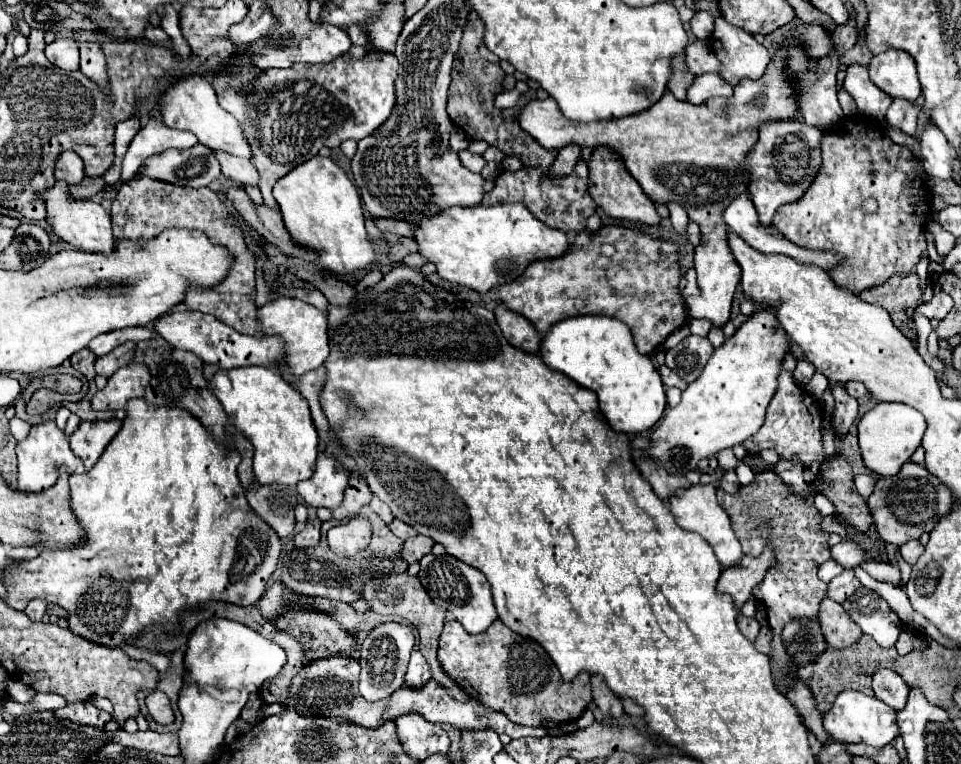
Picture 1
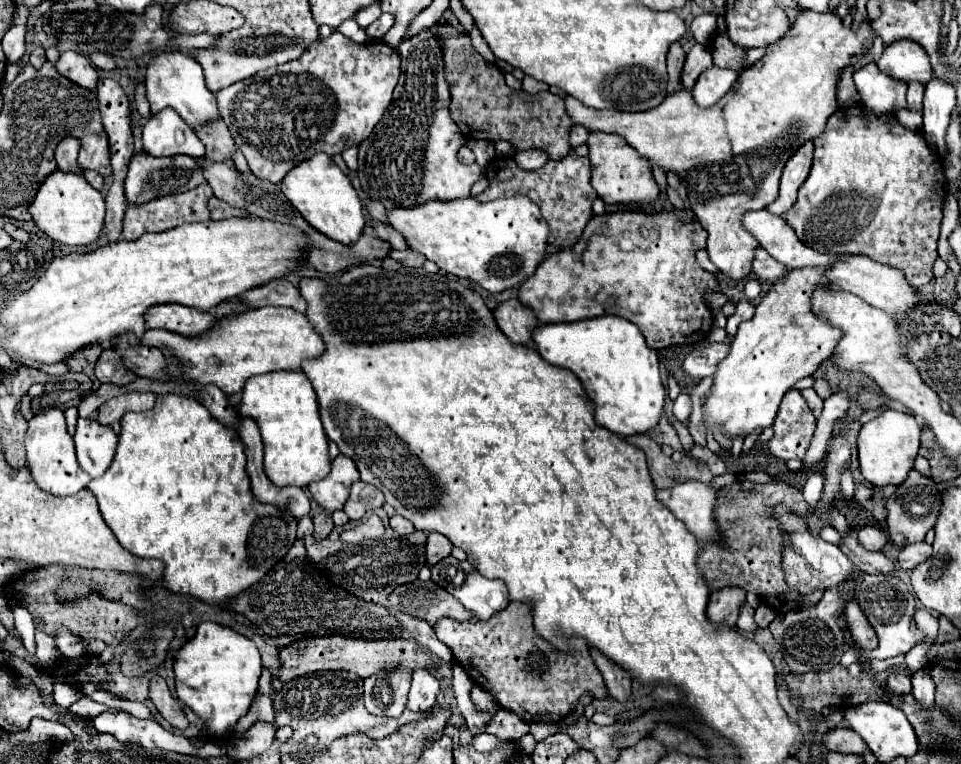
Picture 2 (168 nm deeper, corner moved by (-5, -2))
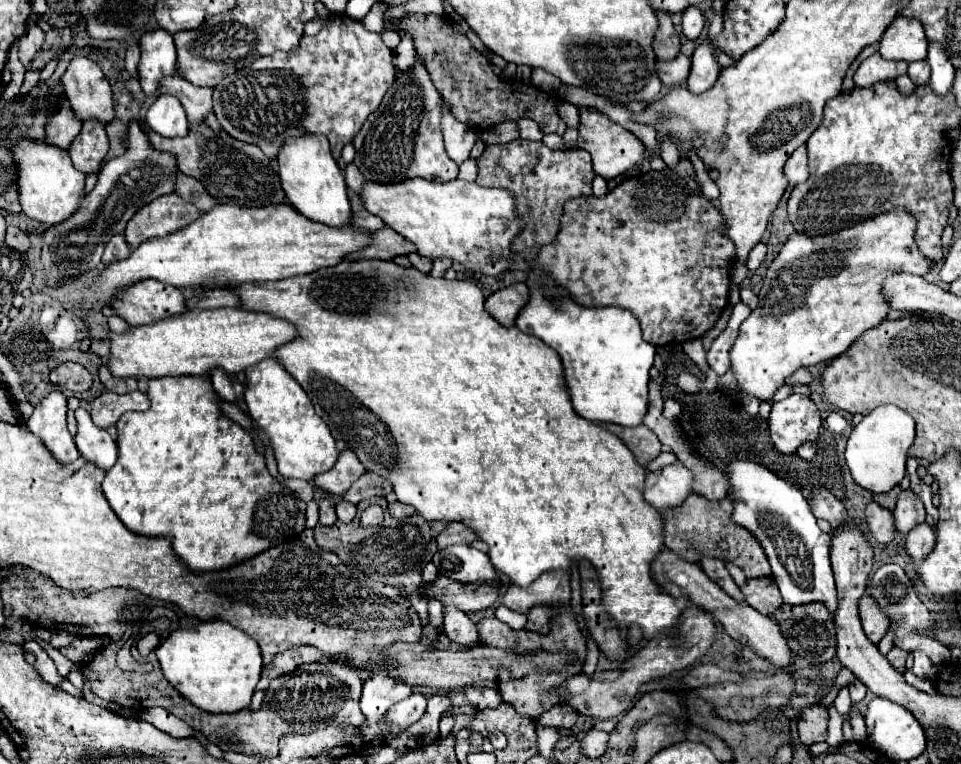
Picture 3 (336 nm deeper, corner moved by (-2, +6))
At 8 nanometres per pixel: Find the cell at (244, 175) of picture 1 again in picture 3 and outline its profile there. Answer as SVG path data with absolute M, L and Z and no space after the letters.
M180 75L164 79L164 87L160 87L160 93L178 97L190 123L206 123L206 115L212 111L212 89L196 87Z

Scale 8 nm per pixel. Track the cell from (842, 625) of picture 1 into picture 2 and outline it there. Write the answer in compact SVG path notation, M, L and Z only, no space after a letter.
M849 601L847 607L845 607L845 617L847 617L847 623L849 623L849 631L855 639L855 643L863 649L875 649L877 647L877 635L875 635L875 629L871 627L871 623L867 621L867 617L863 615L861 607L857 601Z

